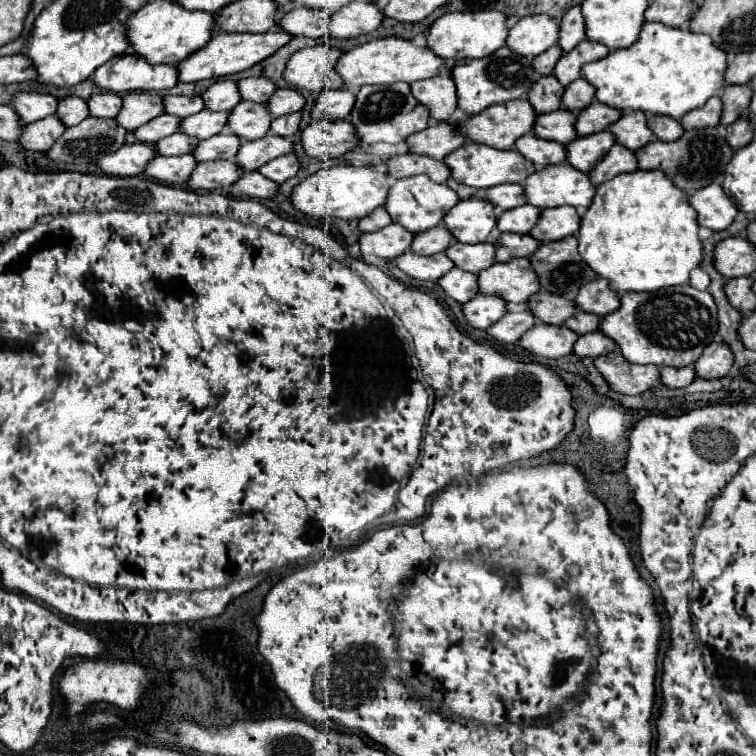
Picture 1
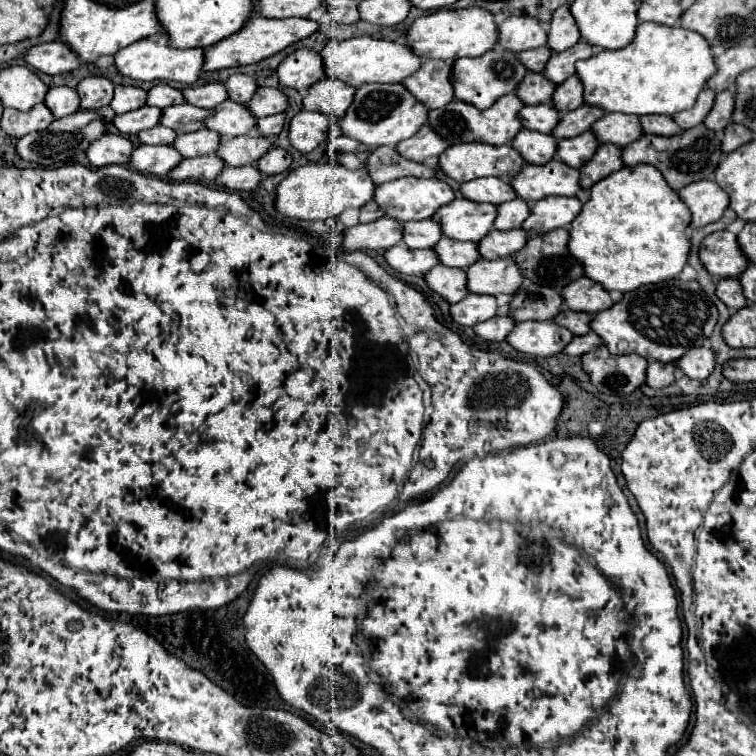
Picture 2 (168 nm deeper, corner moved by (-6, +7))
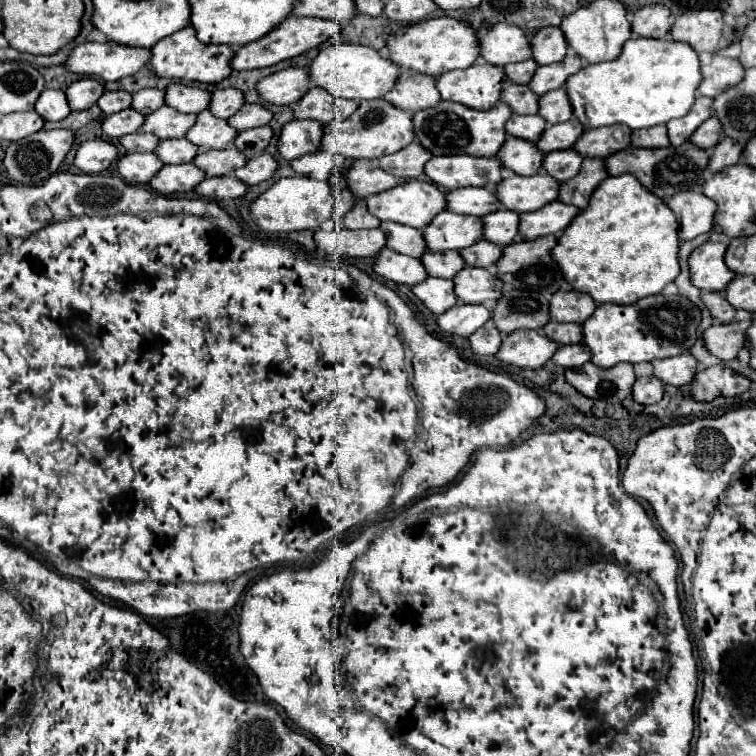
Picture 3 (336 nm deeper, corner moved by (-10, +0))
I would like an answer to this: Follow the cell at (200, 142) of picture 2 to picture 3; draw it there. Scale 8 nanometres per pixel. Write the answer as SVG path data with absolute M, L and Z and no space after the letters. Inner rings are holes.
M175 138L175 140L159 140L155 154L163 164L183 164L191 162L197 154L195 144L187 144L187 138Z

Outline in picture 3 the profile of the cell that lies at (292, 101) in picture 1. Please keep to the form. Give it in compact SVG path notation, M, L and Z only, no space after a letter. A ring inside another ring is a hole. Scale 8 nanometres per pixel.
M243 104L235 116L227 118L227 122L237 130L249 130L249 128L257 128L257 126L265 126L271 120L271 112L267 108L263 108L261 104Z

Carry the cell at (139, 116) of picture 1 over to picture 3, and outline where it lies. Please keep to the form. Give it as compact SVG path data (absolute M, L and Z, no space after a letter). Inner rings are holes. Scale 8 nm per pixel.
M105 90L103 96L97 100L97 106L99 106L101 112L105 112L105 114L121 112L123 108L131 106L131 94L125 92L125 90L115 90L115 92Z

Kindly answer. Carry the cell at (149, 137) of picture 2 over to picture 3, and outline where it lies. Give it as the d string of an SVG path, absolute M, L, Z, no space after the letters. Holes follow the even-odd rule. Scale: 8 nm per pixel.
M135 132L135 134L127 134L119 138L119 144L127 150L127 152L153 152L157 146L157 136L151 134L143 134L143 132Z

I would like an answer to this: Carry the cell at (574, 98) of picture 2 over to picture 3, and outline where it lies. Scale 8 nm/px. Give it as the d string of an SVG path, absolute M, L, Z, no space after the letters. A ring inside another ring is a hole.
M555 90L547 92L539 98L539 116L547 124L559 124L567 122L571 118L571 104L567 104L567 92Z

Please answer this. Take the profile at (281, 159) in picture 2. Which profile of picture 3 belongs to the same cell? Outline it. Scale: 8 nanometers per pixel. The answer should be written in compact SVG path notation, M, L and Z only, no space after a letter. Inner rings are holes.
M261 154L261 156L257 156L257 158L247 160L247 164L241 166L241 168L237 168L233 174L235 174L235 178L239 178L241 182L253 186L253 184L259 184L259 182L271 178L271 174L273 174L275 170L277 170L277 162L273 160L273 156Z

